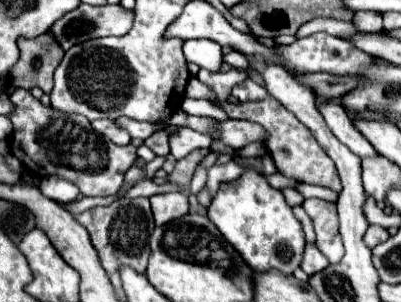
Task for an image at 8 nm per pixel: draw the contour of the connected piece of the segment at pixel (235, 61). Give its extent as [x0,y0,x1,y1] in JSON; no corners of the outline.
[224,52,248,70]

